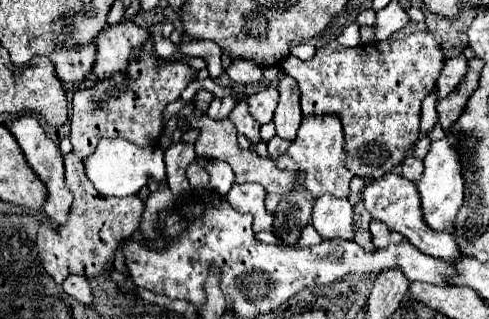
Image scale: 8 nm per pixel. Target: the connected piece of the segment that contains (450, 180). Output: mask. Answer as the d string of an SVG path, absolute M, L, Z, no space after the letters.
M451 135L443 137L441 141L433 141L431 149L423 161L423 165L425 165L423 177L417 181L423 221L433 231L451 231L455 211L463 203L463 175L461 175L459 151L455 147L457 147L457 137L451 137Z

